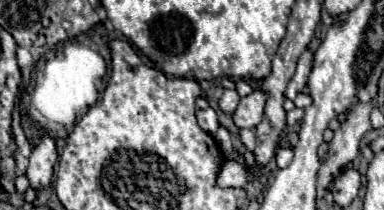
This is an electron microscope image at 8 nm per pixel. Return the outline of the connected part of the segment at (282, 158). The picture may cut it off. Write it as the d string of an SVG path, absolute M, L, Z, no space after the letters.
M290 147L280 148L276 152L276 163L278 168L287 167L294 157L293 149Z

